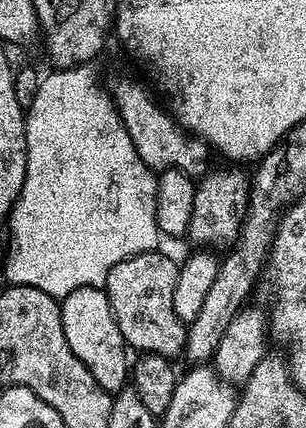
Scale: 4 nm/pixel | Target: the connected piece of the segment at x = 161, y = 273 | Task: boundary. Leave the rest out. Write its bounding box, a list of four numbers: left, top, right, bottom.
[104,249,187,360]

